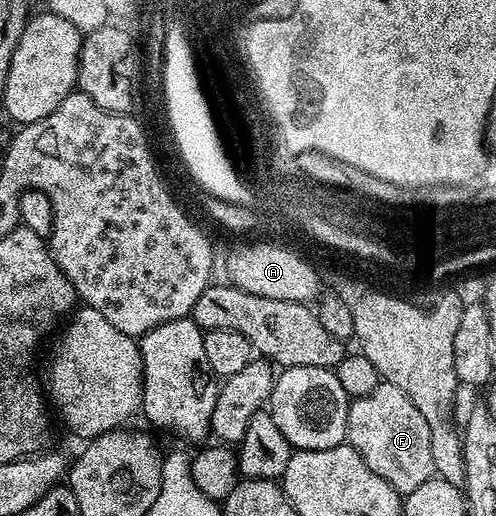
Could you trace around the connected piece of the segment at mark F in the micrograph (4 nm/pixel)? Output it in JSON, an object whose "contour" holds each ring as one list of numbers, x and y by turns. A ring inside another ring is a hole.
{"contour":[[379,382,372,393,353,400,348,409,346,443,360,453,364,465,405,497,434,474,428,422,396,386]]}

